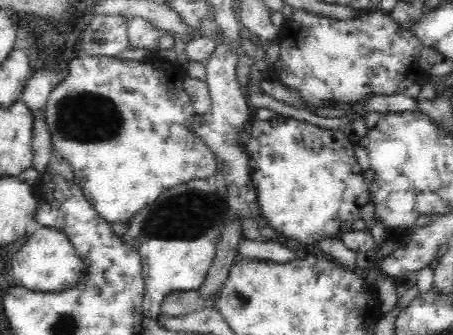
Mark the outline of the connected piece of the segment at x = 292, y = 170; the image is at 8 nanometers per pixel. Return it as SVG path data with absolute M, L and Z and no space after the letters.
M279 114L267 121L257 119L251 124L249 140L247 140L247 144L245 144L244 148L245 153L247 153L247 161L249 161L248 173L251 176L251 182L253 182L253 186L255 186L257 192L256 206L258 206L258 214L260 214L262 221L272 232L277 234L281 241L285 239L297 240L297 242L303 244L303 246L315 246L315 244L319 244L319 242L325 240L325 238L338 238L339 235L352 231L351 226L353 226L353 222L355 222L357 218L360 218L361 208L363 208L369 200L369 185L365 183L365 179L363 179L363 175L361 174L361 167L359 167L357 161L355 161L355 149L353 149L353 145L354 144L341 130L321 128L309 124L307 121L299 121L292 117Z

